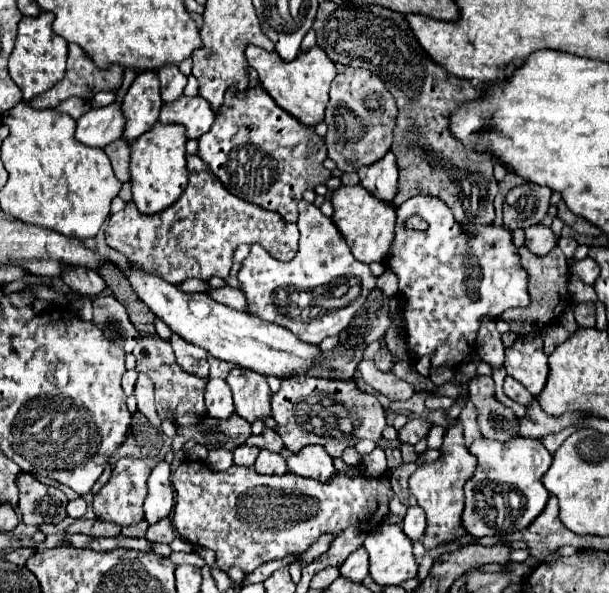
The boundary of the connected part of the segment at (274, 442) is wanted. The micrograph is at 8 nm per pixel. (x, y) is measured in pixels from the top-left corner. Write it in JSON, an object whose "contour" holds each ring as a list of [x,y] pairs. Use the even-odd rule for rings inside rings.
{"contour":[[[266,429],[262,435],[250,435],[246,445],[256,445],[260,449],[268,449],[272,453],[280,453],[284,449],[284,441],[280,439],[280,435],[272,429]]]}

